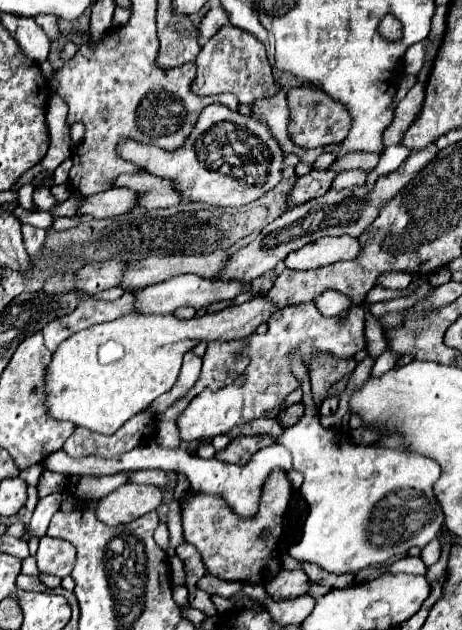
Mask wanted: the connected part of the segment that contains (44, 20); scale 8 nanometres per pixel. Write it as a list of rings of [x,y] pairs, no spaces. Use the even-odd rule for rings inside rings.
[[[38,16],[36,24],[44,30],[50,39],[55,39],[59,34],[57,18],[55,16]]]

